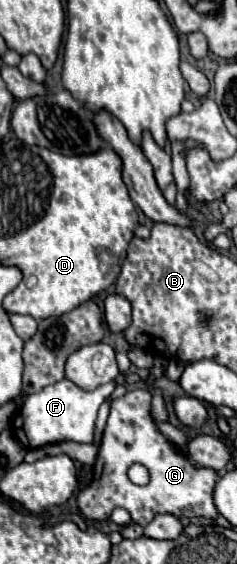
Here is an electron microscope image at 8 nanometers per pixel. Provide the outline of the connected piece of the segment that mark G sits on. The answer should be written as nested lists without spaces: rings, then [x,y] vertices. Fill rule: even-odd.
[[[137,387],[115,399],[99,445],[95,461],[95,481],[77,493],[79,511],[93,521],[107,521],[115,507],[123,507],[131,513],[131,519],[145,527],[153,515],[171,513],[175,517],[207,517],[215,519],[217,509],[213,505],[213,487],[217,471],[209,467],[197,467],[183,451],[179,451],[155,425],[149,413],[151,391]],[[133,463],[147,467],[151,481],[145,487],[137,487],[127,479],[127,469]]]

